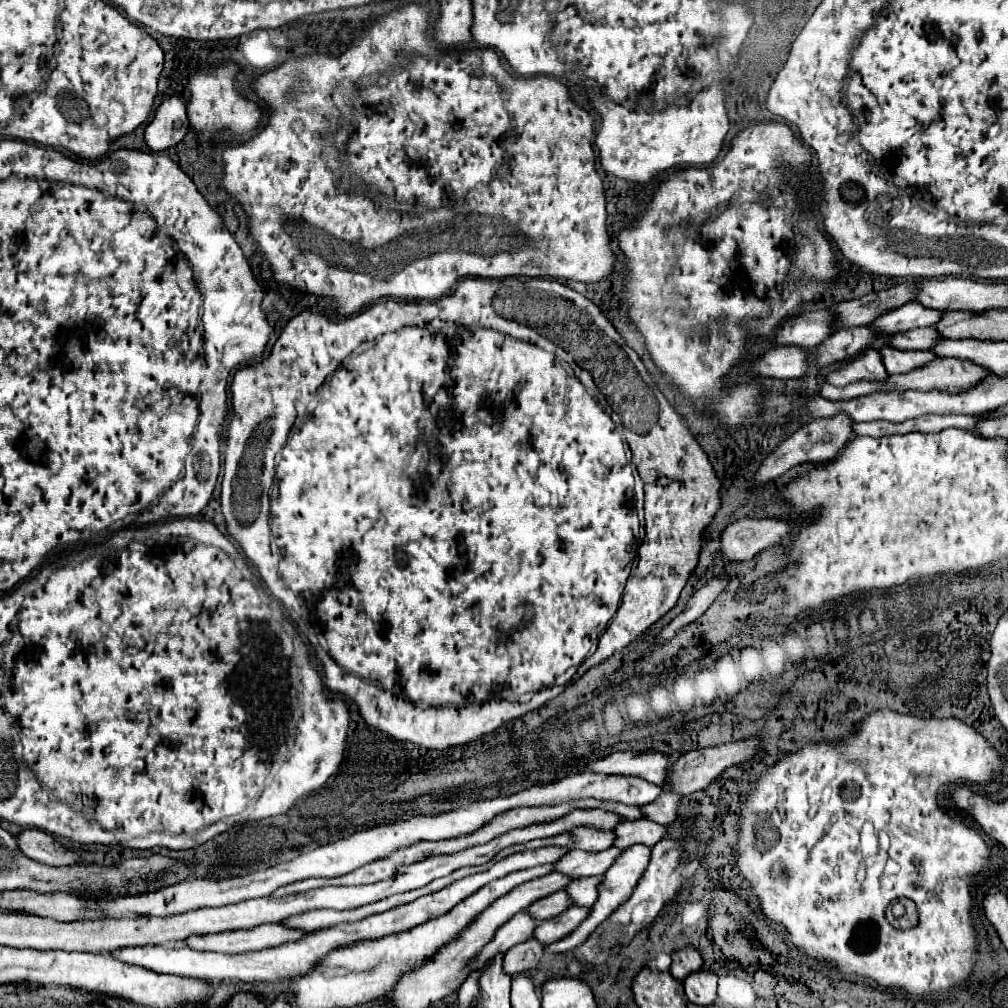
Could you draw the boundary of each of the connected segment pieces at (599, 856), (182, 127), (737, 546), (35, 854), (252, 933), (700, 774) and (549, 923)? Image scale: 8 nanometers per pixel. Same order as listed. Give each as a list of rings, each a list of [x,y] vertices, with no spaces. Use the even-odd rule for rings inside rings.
[[[610,846],[608,850],[602,850],[602,852],[570,850],[558,862],[554,862],[554,872],[570,874],[570,878],[584,878],[586,874],[602,876],[620,852],[622,850],[614,848],[614,846]]]
[[[172,96],[156,110],[154,120],[146,126],[144,142],[152,152],[162,152],[176,146],[188,132],[186,100]]]
[[[742,518],[720,532],[720,556],[728,562],[750,560],[760,550],[778,544],[788,536],[792,526],[782,520]]]
[[[36,828],[24,830],[18,836],[18,846],[28,858],[38,860],[48,866],[72,866],[72,864],[80,862],[80,854],[66,850],[50,834],[36,830]]]
[[[276,924],[276,926],[256,926],[254,930],[234,930],[230,934],[208,934],[208,936],[192,934],[192,938],[186,938],[184,944],[194,950],[242,954],[242,952],[254,952],[254,950],[264,950],[270,946],[294,942],[304,934],[306,932],[290,930]]]
[[[744,740],[744,742],[730,742],[730,744],[722,744],[722,746],[684,752],[684,754],[678,756],[676,762],[672,762],[668,766],[666,784],[668,784],[668,788],[672,792],[678,792],[682,796],[688,796],[688,794],[692,794],[696,790],[704,790],[718,774],[722,774],[722,770],[726,770],[732,764],[738,764],[738,762],[744,762],[744,760],[752,758],[756,750],[758,750],[756,740]]]
[[[570,906],[570,910],[564,910],[562,914],[540,922],[534,930],[534,938],[542,944],[552,944],[562,940],[564,936],[568,936],[586,916],[588,916],[590,908],[578,908],[578,906]]]

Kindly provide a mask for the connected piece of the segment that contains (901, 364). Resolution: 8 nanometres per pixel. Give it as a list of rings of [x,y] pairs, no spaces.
[[[882,346],[878,352],[882,354],[882,362],[888,374],[910,372],[914,368],[920,368],[922,364],[928,364],[934,358],[934,354],[926,350],[896,350],[892,346]]]

